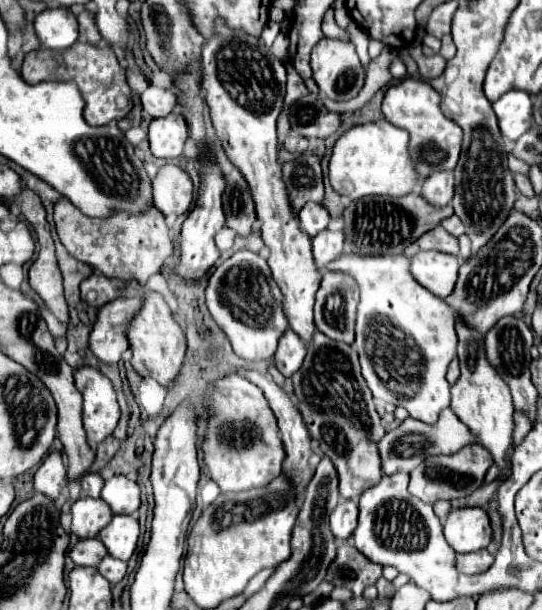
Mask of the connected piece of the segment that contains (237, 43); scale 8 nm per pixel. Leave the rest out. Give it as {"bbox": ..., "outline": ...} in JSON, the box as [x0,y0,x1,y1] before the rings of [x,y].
{"bbox":[201,18,321,342],"outline":[[[221,18],[215,22],[215,32],[217,34],[203,46],[201,88],[203,94],[207,94],[205,102],[211,110],[213,128],[217,138],[221,138],[225,156],[237,166],[251,188],[255,212],[261,220],[261,238],[269,250],[267,264],[285,296],[289,324],[303,342],[309,342],[315,332],[313,304],[321,272],[311,256],[311,238],[299,230],[289,194],[285,192],[281,164],[277,160],[279,144],[275,122],[285,98],[285,66],[259,38],[249,36],[243,30],[227,28]]]}

